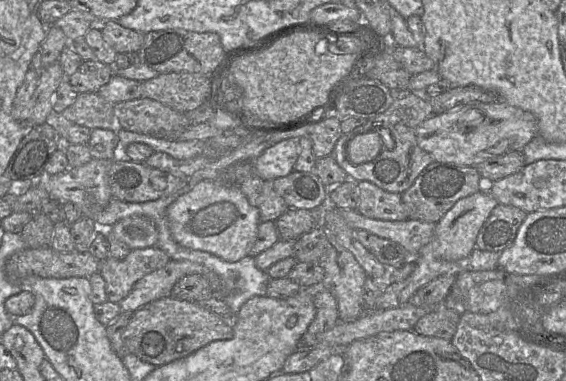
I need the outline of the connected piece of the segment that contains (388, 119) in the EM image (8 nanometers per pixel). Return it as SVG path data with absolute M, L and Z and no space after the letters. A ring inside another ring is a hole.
M395 92L395 100L392 105L383 113L366 120L363 125L354 128L351 132L342 134L336 142L332 156L338 165L347 173L348 178L356 181L369 181L381 189L403 193L418 177L418 175L434 161L434 157L421 149L416 140L417 127L432 115L429 98L418 92ZM370 131L380 134L383 140L383 149L372 161L363 164L353 164L348 158L348 145L355 136ZM391 136L394 139L394 147L387 149L384 147L384 137Z

